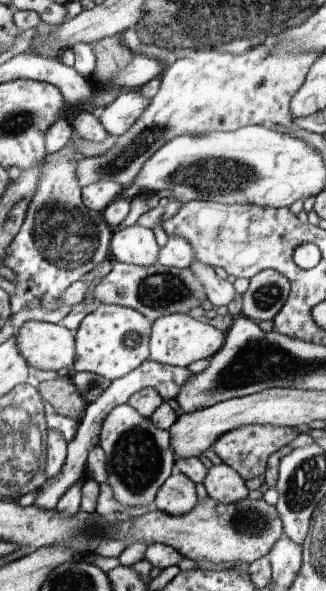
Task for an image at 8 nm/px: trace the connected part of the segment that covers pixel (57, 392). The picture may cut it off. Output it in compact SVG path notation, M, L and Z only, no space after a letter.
M71 376L42 381L36 388L57 414L76 422L83 418L87 404L78 393Z

